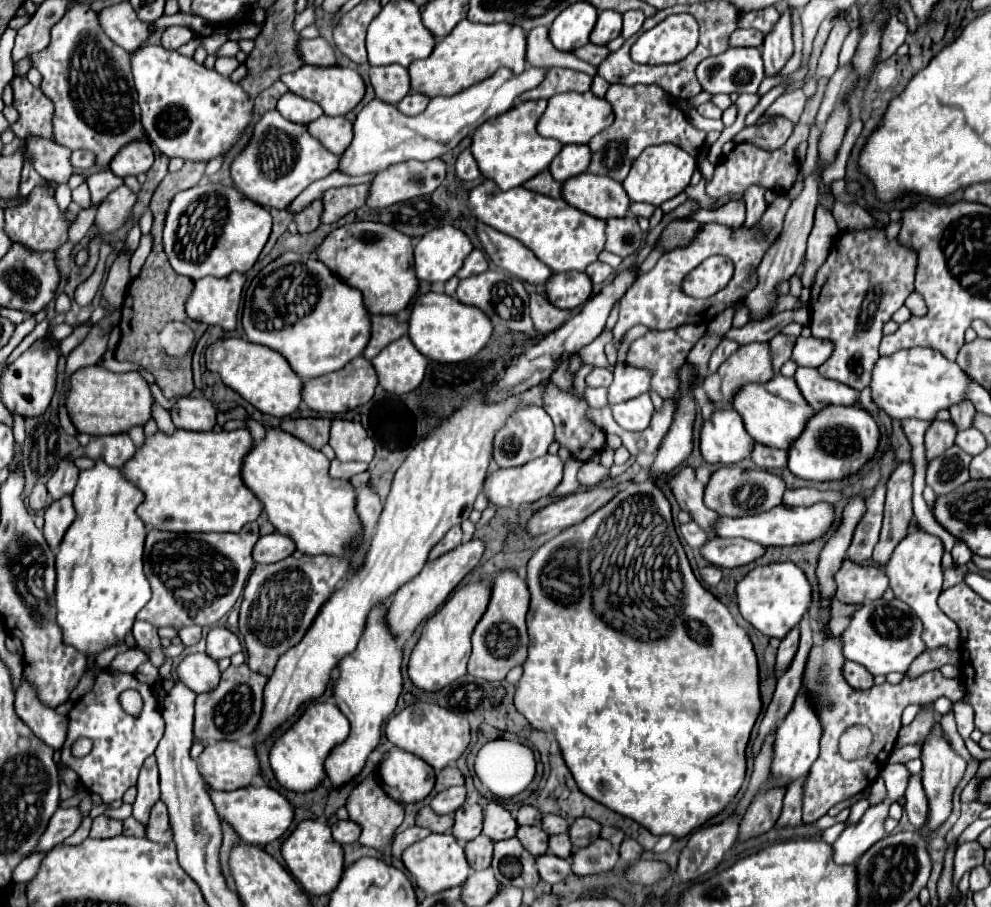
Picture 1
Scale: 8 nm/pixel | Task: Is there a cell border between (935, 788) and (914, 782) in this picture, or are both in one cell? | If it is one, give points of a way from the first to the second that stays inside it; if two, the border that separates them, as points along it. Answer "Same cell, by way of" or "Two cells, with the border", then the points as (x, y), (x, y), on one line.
Two cells, with the border (921, 775), (923, 789), (928, 801), (927, 822), (924, 824), (924, 827), (921, 827), (921, 830)

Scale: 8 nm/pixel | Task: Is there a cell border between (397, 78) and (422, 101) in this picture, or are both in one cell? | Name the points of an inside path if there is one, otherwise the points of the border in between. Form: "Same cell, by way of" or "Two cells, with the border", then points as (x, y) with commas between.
Two cells, with the border (396, 105), (398, 104), (398, 102), (400, 102), (400, 100), (402, 100), (402, 98), (404, 98), (404, 96), (407, 96), (411, 91)

